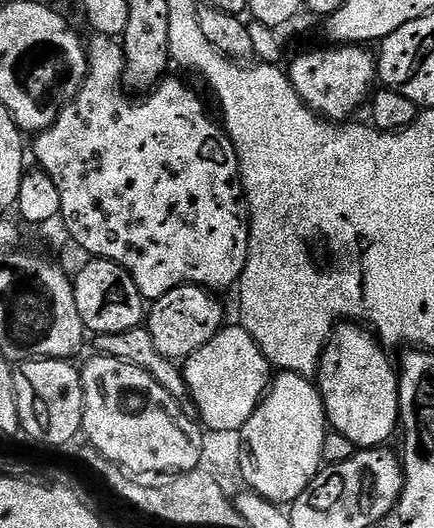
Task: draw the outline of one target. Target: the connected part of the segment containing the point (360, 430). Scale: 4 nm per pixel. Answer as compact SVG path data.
M343 321L337 324L334 330L330 332L330 339L326 343L326 348L322 350L322 363L318 367L316 386L318 392L322 394L322 404L326 407L327 424L329 424L333 430L339 431L339 433L344 437L348 437L348 441L352 441L355 445L355 448L358 449L382 447L383 445L389 444L386 442L388 442L389 439L393 437L393 435L395 438L396 432L400 427L400 420L398 417L398 373L395 364L392 362L392 359L390 363L390 359L386 355L389 355L387 348L383 347L382 344L378 342L374 332L353 321Z

